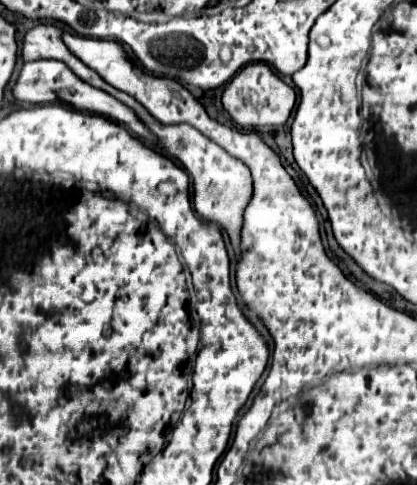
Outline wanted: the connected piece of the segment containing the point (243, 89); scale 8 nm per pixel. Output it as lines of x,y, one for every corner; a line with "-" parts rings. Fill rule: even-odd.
246,65
238,75
226,85
222,93
222,105
230,113
232,121
240,127
260,127
260,125
284,125
296,103
296,93
288,87
268,65

